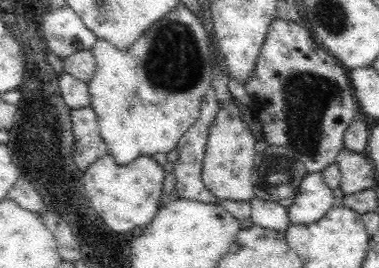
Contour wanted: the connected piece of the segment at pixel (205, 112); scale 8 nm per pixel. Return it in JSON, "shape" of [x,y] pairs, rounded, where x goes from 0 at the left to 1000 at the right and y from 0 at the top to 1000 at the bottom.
{"shape":[[[554,317],[554,328],[538,347],[538,358],[525,388],[525,429],[504,478],[491,489],[467,537],[472,586],[467,601],[456,604],[459,672],[464,672],[462,713],[464,731],[475,746],[517,746],[538,761],[578,761],[580,746],[565,731],[538,687],[530,634],[536,623],[536,590],[541,578],[544,519],[549,481],[557,455],[567,444],[567,425],[575,418],[578,381],[570,358],[567,332]]]}

